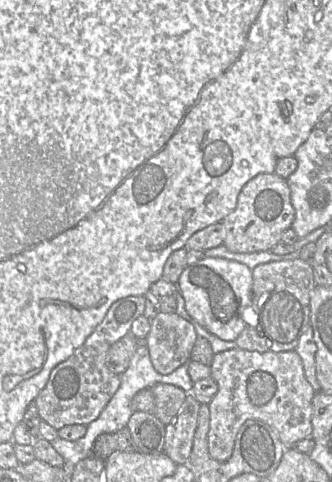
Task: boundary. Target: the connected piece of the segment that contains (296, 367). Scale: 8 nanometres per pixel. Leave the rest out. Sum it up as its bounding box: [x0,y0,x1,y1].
[208,347,316,462]

